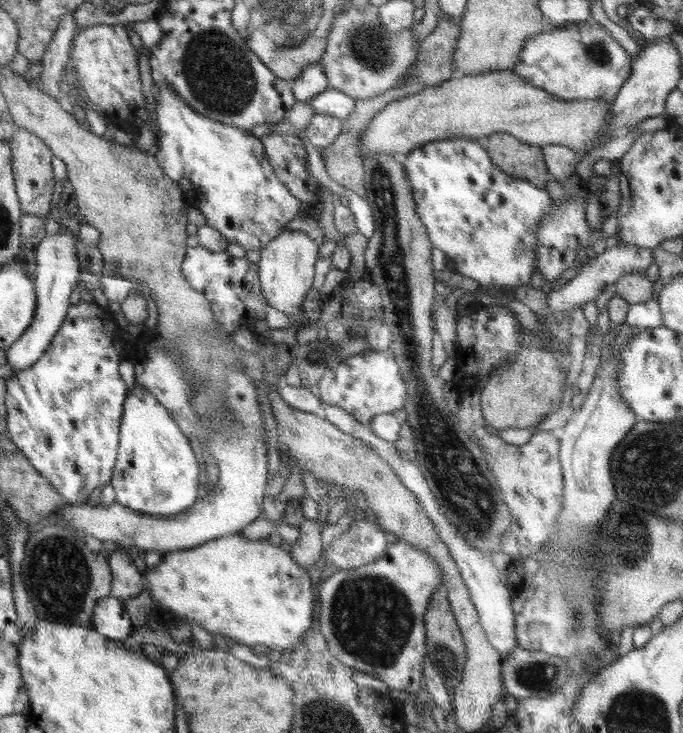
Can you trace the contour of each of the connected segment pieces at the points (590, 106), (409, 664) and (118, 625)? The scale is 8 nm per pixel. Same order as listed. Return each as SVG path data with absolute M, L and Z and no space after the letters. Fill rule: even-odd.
M512 70L480 72L477 75L458 75L434 88L426 88L417 94L409 95L384 106L372 118L368 128L362 132L362 136L358 140L361 143L359 153L362 159L367 154L388 154L404 162L410 152L434 140L452 140L452 138L477 140L479 137L506 132L528 145L538 145L540 148L548 144L561 145L570 148L582 157L606 136L604 126L606 126L610 104L613 104L613 101L608 101L608 99L568 101L558 99L558 97L551 96L546 90L536 88L524 81Z
M393 539L382 557L375 562L328 574L325 582L318 586L318 593L319 632L325 637L330 654L364 674L379 678L390 688L408 693L419 692L424 685L422 659L427 656L424 614L432 594L436 592L436 588L442 587L442 574L441 568L425 550L402 539Z
M110 595L96 601L92 620L95 632L112 640L126 639L134 629L124 602Z

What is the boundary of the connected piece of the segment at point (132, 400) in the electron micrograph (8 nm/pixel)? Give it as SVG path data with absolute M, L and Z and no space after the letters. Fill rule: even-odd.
M134 384L133 390L128 390L124 400L122 420L119 426L119 445L117 457L112 471L111 484L116 491L115 503L138 511L140 514L158 517L171 517L186 511L198 500L199 464L189 440L184 436L178 424L170 418L168 410L140 384Z

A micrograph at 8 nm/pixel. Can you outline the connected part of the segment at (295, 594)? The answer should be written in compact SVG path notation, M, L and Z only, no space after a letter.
M232 534L220 539L210 540L189 550L170 551L164 553L163 556L165 558L157 568L153 570L147 568L147 572L144 573L144 589L149 590L153 600L153 607L162 605L162 607L170 609L170 616L172 616L173 621L181 620L191 624L196 622L208 632L228 634L228 636L232 636L233 642L242 643L252 648L268 646L268 648L272 648L275 656L284 652L292 652L294 648L298 648L300 644L305 642L305 635L312 629L312 623L314 622L314 608L316 608L315 582L310 578L307 570L293 562L291 554L283 551L280 546L273 546L267 540L248 540L244 539L240 534Z

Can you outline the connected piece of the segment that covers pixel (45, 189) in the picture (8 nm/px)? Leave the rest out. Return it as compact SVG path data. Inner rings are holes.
M17 127L9 144L11 147L11 167L15 180L15 189L22 212L44 217L48 214L50 204L55 202L58 193L51 164L54 154L40 137L22 127Z

